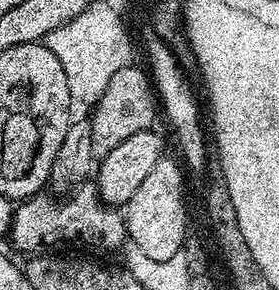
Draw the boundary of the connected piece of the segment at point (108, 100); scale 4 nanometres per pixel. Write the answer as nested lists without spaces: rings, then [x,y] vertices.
[[[131,65],[120,69],[108,83],[104,93],[97,104],[92,108],[94,116],[88,119],[91,127],[91,141],[94,142],[95,152],[99,156],[106,156],[116,149],[122,141],[128,141],[141,131],[151,130],[155,126],[154,114],[157,116],[160,104],[156,98],[153,82],[145,70],[137,65]]]

